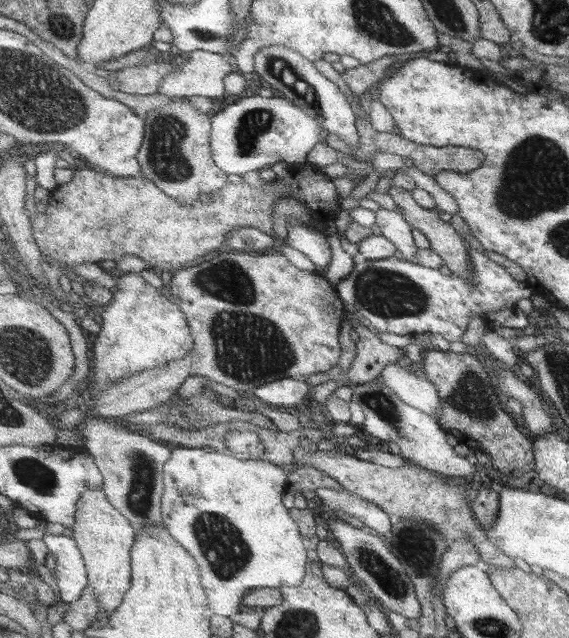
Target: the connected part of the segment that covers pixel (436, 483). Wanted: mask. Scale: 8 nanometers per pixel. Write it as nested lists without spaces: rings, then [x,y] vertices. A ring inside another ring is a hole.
[[[302,447],[295,450],[296,463],[312,465],[328,473],[336,482],[360,496],[364,500],[376,503],[384,512],[397,520],[413,518],[423,520],[442,535],[448,545],[460,539],[470,539],[480,552],[482,566],[493,568],[514,568],[514,559],[488,539],[486,530],[475,518],[471,502],[466,500],[466,493],[455,480],[442,478],[438,473],[406,462],[401,467],[389,468],[362,460],[356,456],[338,451],[308,451]]]

